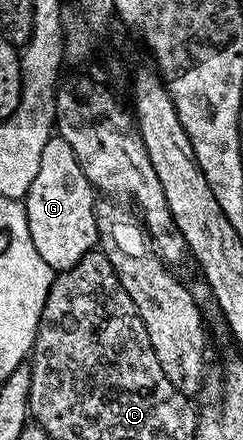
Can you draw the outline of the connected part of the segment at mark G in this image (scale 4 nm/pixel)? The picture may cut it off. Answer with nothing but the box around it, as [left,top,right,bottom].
[24,135,97,272]

